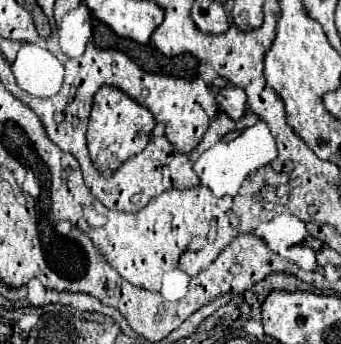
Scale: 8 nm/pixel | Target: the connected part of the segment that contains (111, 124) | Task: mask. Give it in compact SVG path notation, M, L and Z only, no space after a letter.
M102 86L94 96L88 124L88 150L96 168L102 172L114 172L124 160L142 152L150 140L154 126L156 120L148 108L140 106L134 98L116 86Z

